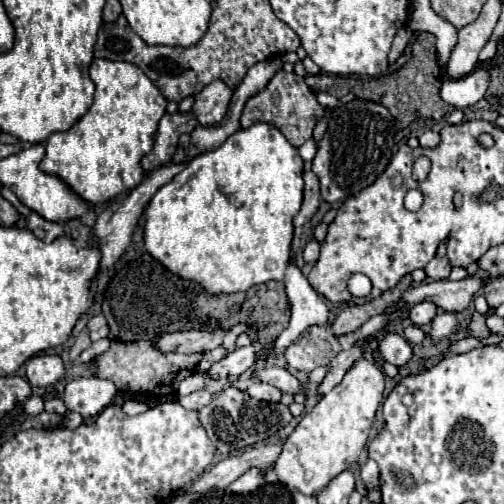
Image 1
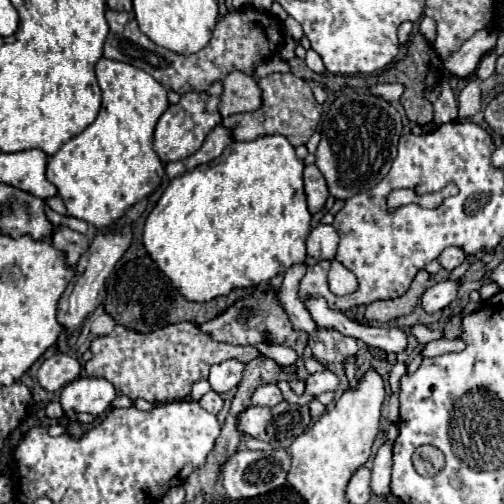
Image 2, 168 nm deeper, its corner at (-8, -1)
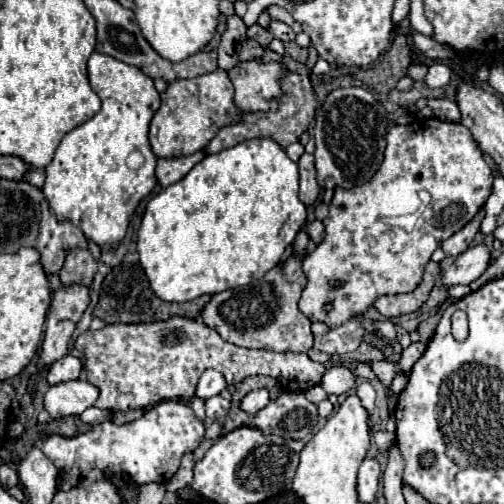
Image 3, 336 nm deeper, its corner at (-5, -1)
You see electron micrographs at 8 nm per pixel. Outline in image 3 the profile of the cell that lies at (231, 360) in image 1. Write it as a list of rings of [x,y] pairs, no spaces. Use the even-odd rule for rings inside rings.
[[[205,370],[203,376],[199,378],[199,384],[197,384],[197,396],[207,400],[211,396],[221,394],[225,388],[227,388],[227,380],[225,380],[225,376],[221,372]]]

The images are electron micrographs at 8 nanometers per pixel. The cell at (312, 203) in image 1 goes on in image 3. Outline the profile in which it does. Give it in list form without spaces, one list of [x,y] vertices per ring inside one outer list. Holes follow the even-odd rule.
[[[303,154],[299,158],[299,200],[305,206],[313,206],[319,198],[319,184],[317,184],[317,170],[315,170],[315,162],[313,162],[313,154]]]

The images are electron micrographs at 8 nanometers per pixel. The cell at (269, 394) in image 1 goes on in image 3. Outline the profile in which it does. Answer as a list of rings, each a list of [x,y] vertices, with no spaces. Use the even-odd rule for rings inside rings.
[[[259,388],[259,390],[251,390],[243,400],[241,400],[241,408],[247,412],[247,414],[255,414],[259,412],[261,408],[265,408],[269,404],[269,392],[265,388]]]

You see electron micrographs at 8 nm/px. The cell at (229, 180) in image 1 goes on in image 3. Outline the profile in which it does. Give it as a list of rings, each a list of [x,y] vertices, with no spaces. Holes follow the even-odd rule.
[[[273,138],[245,140],[243,144],[237,144],[237,146],[227,148],[227,150],[221,150],[219,154],[205,156],[183,180],[167,186],[163,192],[159,192],[155,198],[151,198],[147,208],[145,208],[145,214],[143,214],[143,220],[141,220],[141,228],[139,228],[137,252],[139,252],[139,262],[141,262],[143,270],[145,270],[145,274],[149,276],[153,292],[157,292],[157,296],[161,296],[161,300],[167,300],[167,302],[189,302],[189,300],[195,300],[195,298],[199,298],[203,294],[217,294],[217,292],[223,292],[227,288],[247,286],[249,282],[261,278],[265,272],[269,272],[271,268],[275,268],[279,264],[285,248],[295,240],[295,236],[307,224],[307,208],[297,198],[297,192],[299,192],[297,164],[293,160],[289,160],[285,150]]]

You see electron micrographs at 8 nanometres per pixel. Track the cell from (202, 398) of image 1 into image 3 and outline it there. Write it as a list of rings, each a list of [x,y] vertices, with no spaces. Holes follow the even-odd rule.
[[[213,396],[205,400],[205,410],[207,410],[207,418],[217,418],[223,420],[225,412],[231,408],[231,402],[221,398],[221,396]]]

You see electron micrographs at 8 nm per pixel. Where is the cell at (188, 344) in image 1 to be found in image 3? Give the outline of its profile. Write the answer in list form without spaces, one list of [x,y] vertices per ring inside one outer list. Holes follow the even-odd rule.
[[[291,256],[285,264],[275,266],[263,278],[257,278],[247,286],[215,294],[203,308],[201,318],[209,328],[217,330],[223,340],[235,346],[275,352],[305,352],[313,346],[313,334],[311,320],[297,308],[301,288],[305,288],[301,260]]]

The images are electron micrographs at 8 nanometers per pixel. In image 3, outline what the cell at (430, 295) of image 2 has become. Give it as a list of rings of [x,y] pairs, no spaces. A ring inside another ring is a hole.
[[[483,244],[473,246],[473,248],[465,250],[461,256],[457,256],[455,262],[445,272],[441,272],[439,284],[447,290],[457,284],[469,286],[473,280],[477,280],[487,270],[487,266],[489,266],[487,246],[483,246]]]

